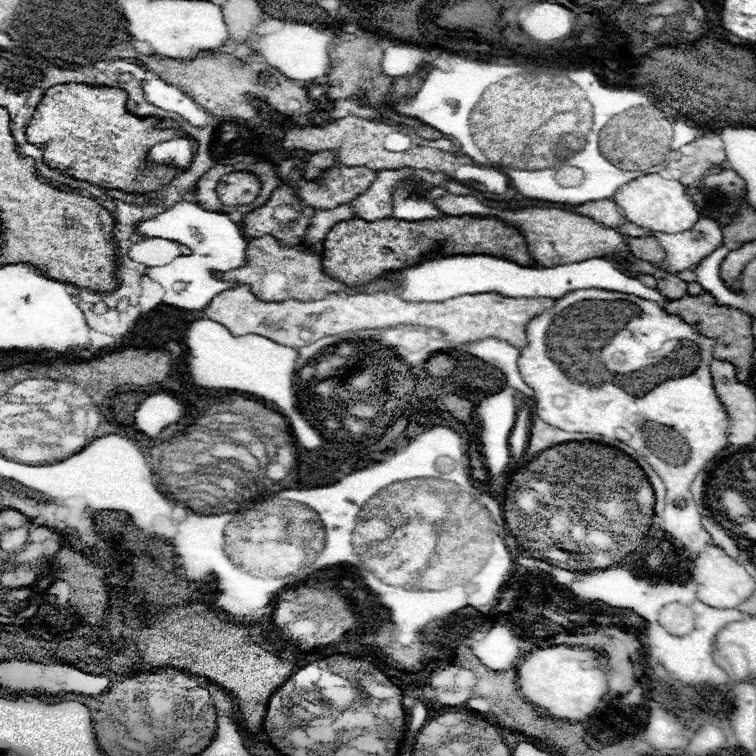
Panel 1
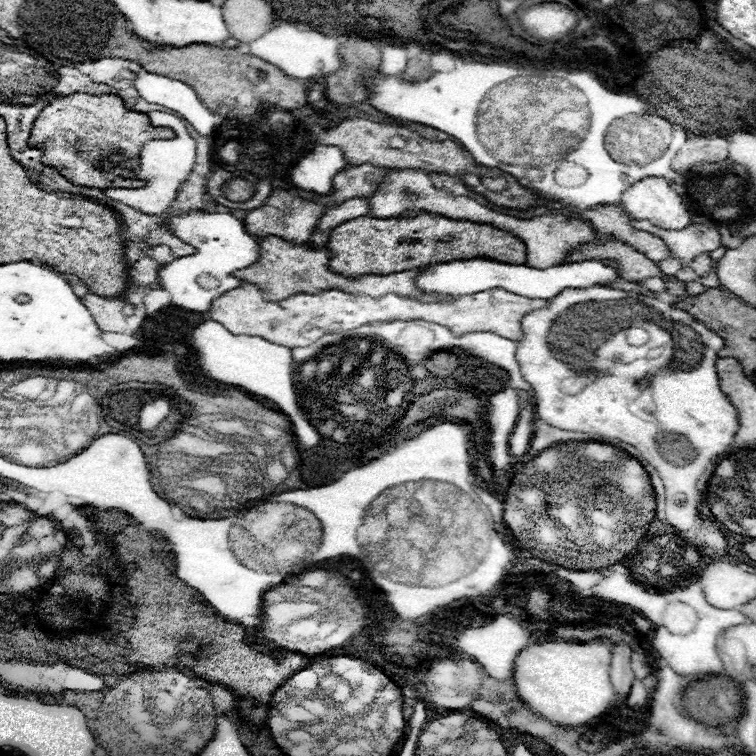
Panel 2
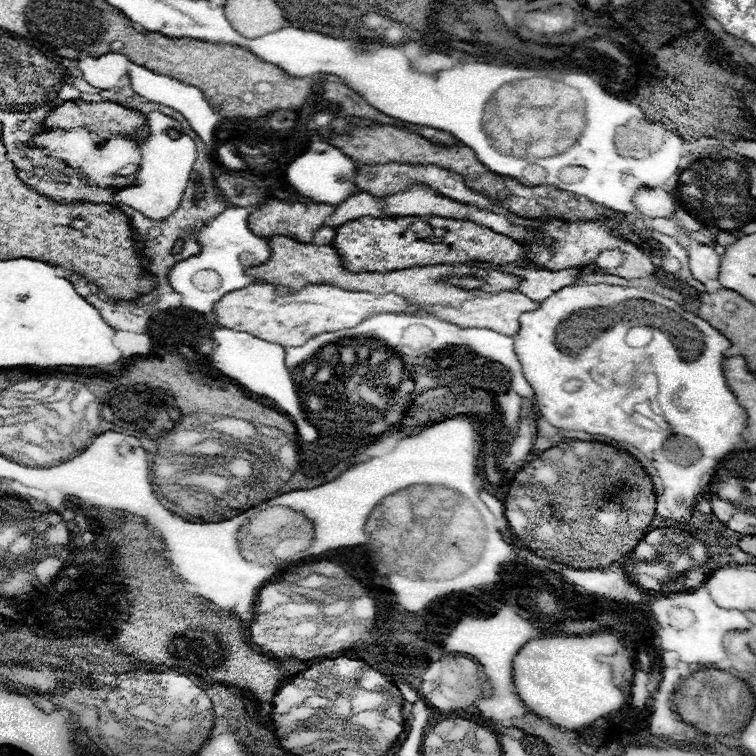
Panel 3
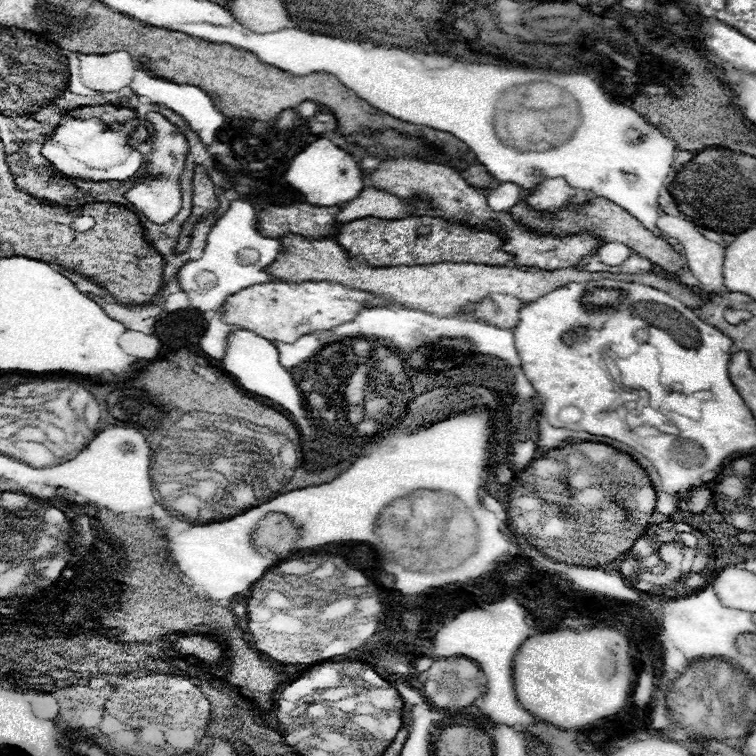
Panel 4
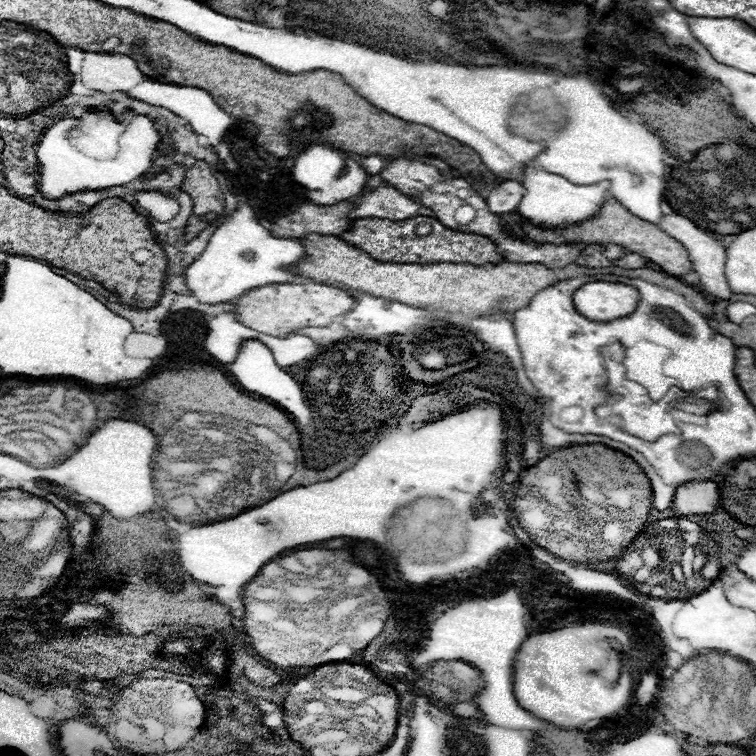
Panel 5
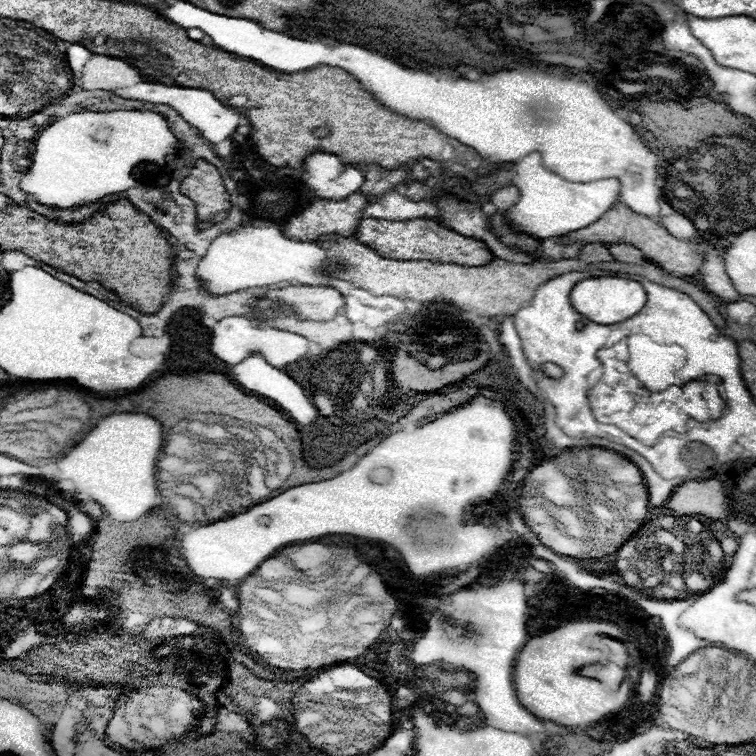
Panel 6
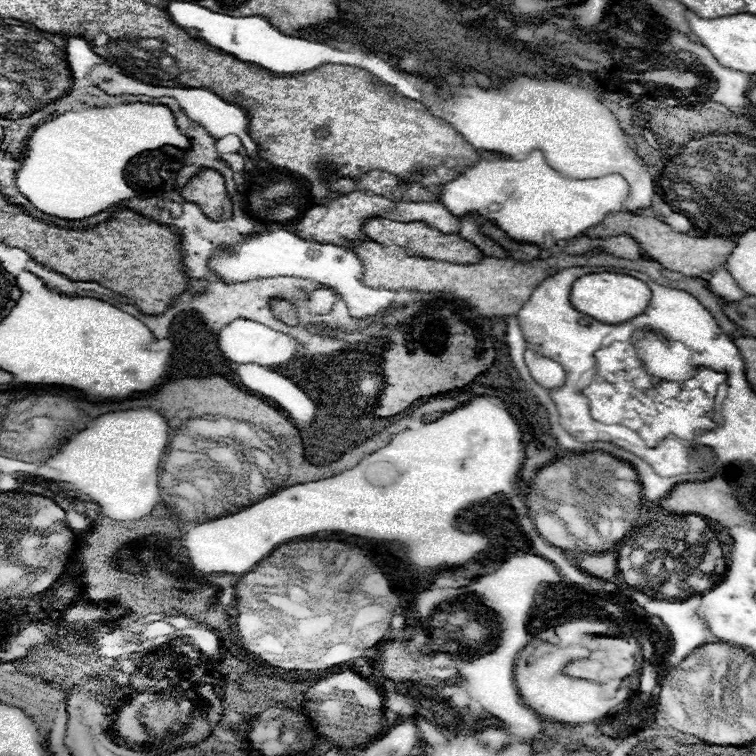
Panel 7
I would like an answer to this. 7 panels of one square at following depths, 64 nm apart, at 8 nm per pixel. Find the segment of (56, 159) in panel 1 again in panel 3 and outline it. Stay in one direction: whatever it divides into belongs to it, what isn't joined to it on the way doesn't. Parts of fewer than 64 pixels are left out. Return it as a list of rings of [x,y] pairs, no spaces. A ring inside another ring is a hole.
[[[72,100],[62,102],[50,110],[50,114],[44,118],[44,128],[50,130],[72,130],[78,126],[88,128],[90,132],[96,132],[96,142],[108,142],[114,136],[132,136],[136,138],[138,130],[146,126],[146,116],[138,110],[128,110],[120,106],[118,102],[86,102],[86,100]]]

